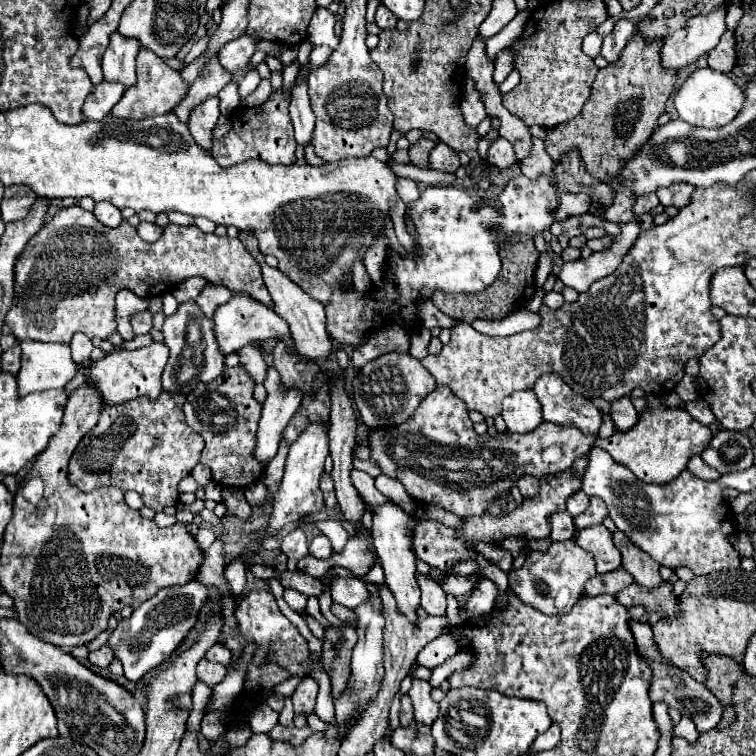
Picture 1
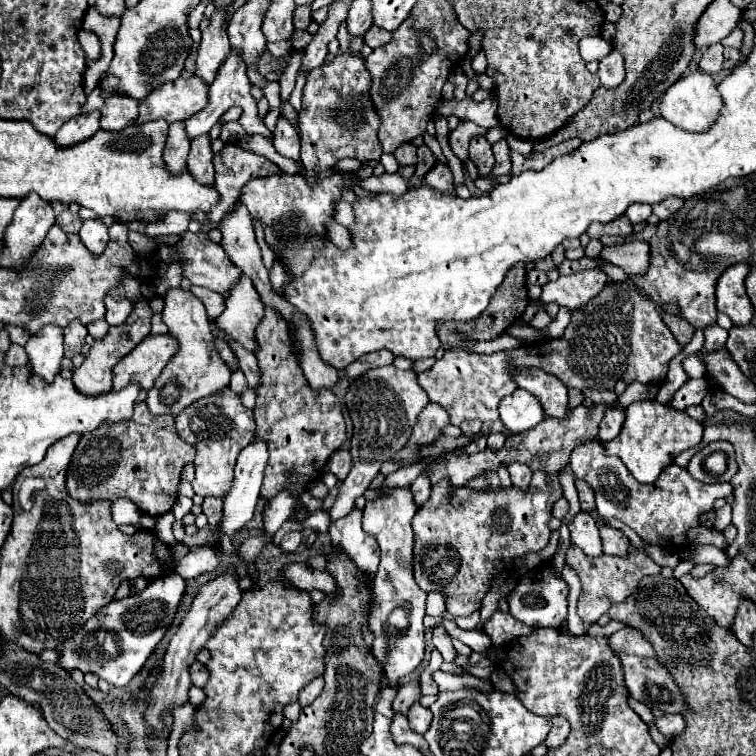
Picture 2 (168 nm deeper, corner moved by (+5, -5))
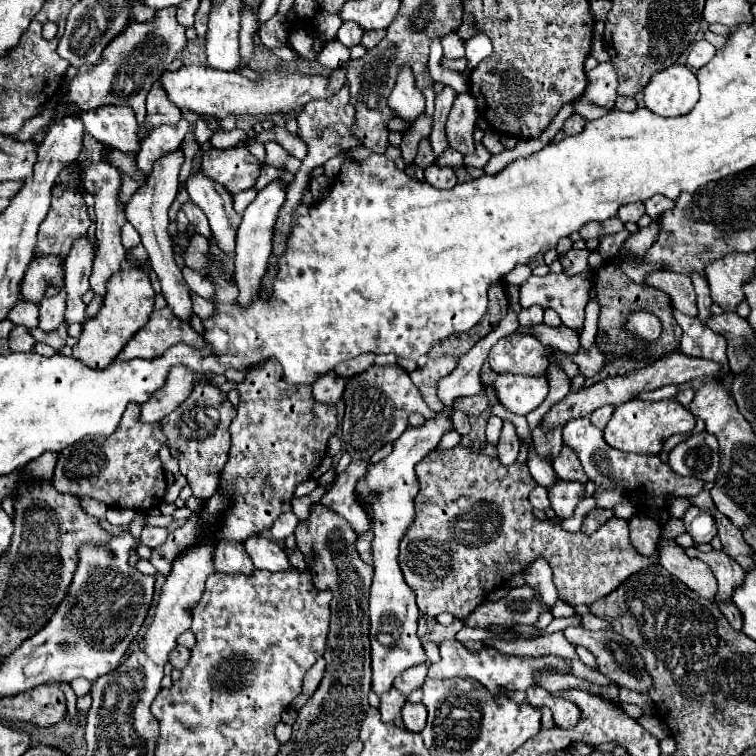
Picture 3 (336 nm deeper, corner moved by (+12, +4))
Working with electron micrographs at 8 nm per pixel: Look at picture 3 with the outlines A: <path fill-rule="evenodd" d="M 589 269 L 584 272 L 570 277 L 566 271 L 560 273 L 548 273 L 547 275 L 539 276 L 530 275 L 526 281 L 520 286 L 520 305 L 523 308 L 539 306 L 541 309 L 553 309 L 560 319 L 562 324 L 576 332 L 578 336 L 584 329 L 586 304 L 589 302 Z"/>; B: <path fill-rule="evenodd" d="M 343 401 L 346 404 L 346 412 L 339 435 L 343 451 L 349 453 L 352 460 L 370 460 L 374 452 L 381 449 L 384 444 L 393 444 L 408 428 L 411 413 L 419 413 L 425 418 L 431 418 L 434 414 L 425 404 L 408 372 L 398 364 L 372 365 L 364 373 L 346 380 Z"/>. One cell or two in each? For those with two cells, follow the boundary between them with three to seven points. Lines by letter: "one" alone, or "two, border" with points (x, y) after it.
A: one
B: one

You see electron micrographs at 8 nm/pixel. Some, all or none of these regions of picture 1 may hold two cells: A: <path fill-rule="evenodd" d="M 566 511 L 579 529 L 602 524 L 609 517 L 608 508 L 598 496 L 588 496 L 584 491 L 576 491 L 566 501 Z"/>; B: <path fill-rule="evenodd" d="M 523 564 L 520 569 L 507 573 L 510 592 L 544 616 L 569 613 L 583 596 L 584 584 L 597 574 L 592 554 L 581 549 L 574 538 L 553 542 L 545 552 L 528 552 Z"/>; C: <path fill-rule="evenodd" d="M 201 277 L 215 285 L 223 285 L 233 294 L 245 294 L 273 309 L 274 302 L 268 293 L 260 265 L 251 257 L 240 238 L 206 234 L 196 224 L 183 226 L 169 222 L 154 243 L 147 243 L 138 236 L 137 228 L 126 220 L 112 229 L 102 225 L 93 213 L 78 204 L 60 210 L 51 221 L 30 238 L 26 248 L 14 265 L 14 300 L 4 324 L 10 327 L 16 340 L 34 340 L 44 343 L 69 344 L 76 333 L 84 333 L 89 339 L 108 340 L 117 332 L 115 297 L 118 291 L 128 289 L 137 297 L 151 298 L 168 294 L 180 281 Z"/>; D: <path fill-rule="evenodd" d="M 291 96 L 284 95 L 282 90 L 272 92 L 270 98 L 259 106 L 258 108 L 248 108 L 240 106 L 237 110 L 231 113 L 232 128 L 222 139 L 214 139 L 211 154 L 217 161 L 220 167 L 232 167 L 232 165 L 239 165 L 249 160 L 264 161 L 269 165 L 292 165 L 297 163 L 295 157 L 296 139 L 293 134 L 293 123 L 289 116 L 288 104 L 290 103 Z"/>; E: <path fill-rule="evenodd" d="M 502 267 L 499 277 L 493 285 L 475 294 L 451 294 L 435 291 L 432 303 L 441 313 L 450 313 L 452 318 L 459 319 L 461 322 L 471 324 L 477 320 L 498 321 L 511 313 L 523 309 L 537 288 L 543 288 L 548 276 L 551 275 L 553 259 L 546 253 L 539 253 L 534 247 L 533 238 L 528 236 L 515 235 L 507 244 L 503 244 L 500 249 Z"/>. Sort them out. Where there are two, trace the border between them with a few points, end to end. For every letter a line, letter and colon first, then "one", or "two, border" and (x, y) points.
A: two, border (589, 496), (586, 508), (572, 517)
B: one
C: one
D: one
E: two, border (540, 253), (534, 272), (534, 280), (537, 287)

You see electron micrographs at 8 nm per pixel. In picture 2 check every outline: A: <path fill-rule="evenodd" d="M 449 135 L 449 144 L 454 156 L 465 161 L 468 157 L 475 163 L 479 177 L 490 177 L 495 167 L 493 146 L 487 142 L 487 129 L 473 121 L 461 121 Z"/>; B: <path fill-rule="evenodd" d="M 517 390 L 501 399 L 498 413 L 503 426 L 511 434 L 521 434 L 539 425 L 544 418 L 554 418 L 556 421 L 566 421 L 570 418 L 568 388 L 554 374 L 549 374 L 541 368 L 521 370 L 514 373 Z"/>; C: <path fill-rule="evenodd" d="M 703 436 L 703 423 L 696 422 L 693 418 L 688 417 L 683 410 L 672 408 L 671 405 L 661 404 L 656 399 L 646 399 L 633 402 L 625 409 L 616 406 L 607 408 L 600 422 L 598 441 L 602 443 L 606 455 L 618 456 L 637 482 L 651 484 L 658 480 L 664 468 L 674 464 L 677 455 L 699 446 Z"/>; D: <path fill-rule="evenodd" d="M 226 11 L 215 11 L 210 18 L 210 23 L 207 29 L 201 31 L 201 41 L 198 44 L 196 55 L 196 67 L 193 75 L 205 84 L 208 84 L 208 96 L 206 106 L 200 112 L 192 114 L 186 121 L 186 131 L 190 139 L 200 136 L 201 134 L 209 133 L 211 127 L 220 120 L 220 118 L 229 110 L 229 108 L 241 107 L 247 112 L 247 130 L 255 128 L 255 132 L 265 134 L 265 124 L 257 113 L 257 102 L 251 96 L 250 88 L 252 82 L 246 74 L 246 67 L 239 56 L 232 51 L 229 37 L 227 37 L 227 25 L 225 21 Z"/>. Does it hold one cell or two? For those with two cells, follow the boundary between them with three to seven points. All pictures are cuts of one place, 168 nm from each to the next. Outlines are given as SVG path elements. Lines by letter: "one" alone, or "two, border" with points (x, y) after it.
A: two, border (484, 135), (476, 135), (469, 142), (468, 156)
B: two, border (518, 387), (526, 389), (538, 400), (545, 417)
C: two, border (624, 409), (625, 417), (618, 434), (610, 440), (603, 440), (601, 442)
D: two, border (231, 50), (220, 68), (210, 86)

